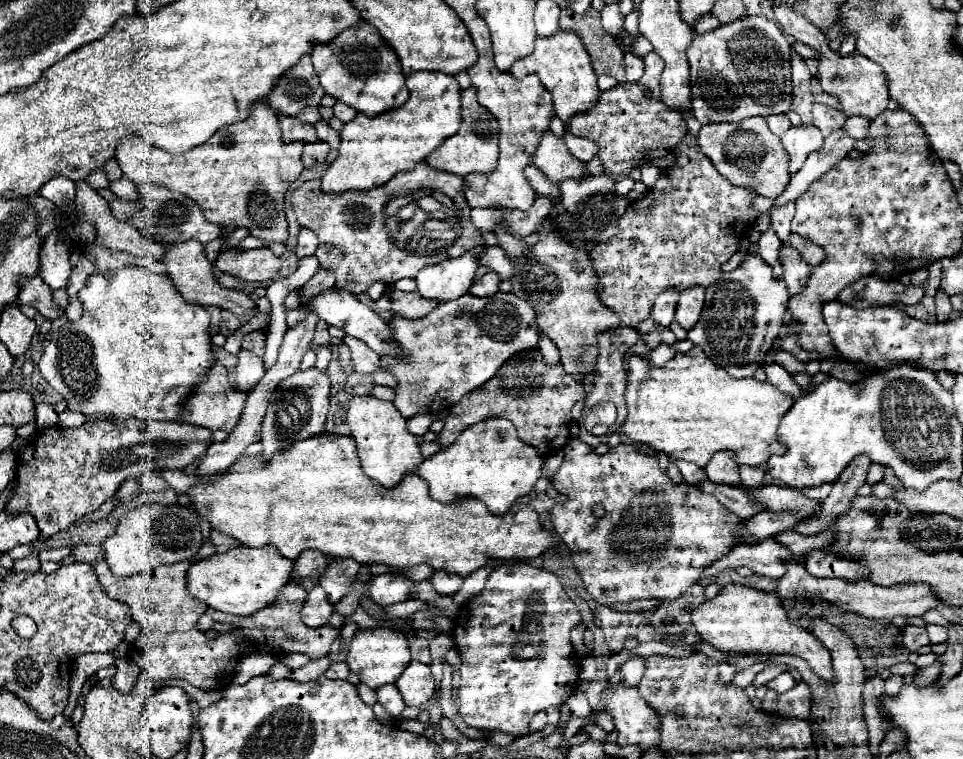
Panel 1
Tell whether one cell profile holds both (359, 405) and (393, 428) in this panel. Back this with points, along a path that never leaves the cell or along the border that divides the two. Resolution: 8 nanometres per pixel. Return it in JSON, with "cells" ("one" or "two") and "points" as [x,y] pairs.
{"cells":"one","points":[[383,425]]}

